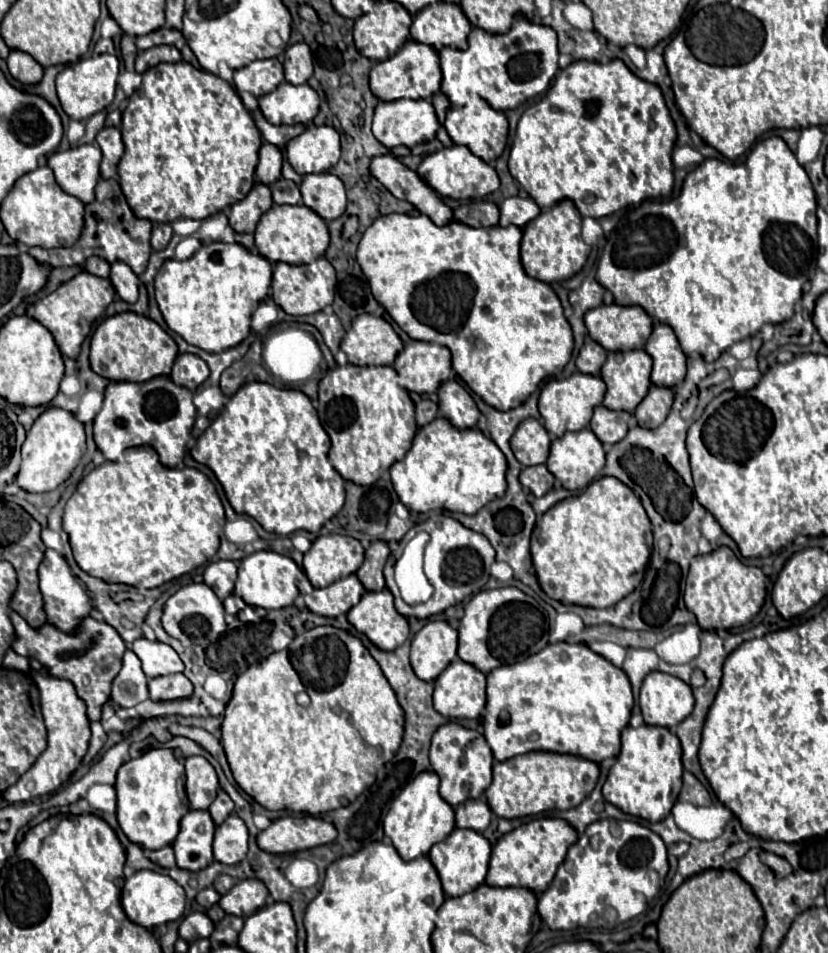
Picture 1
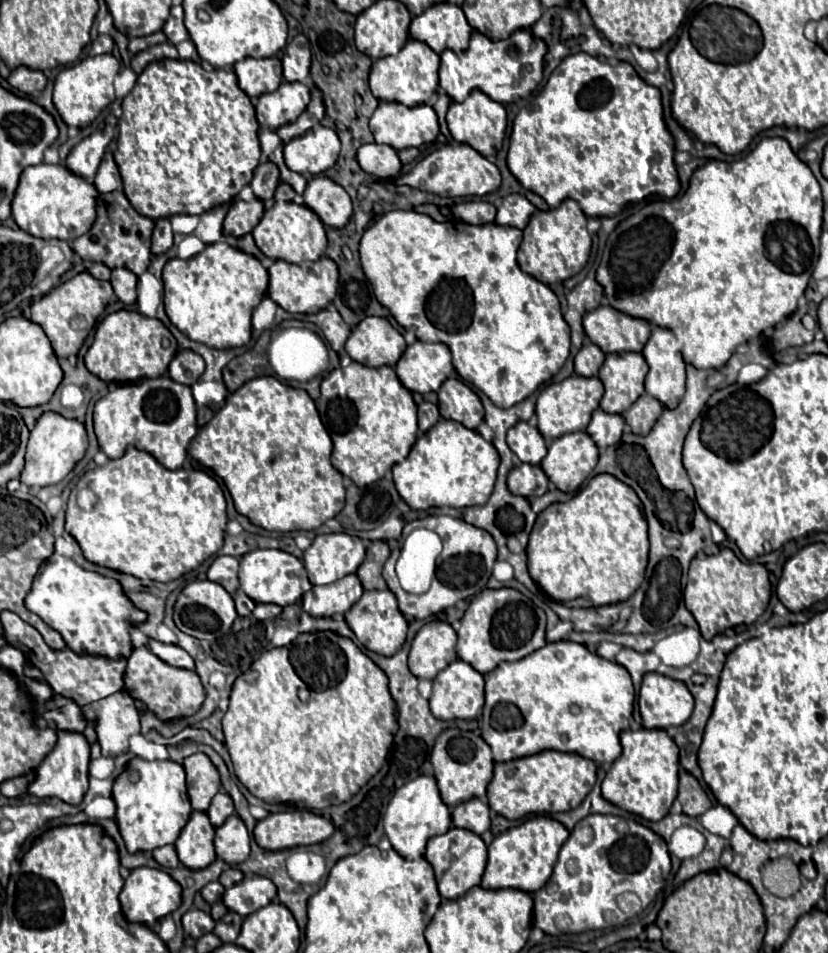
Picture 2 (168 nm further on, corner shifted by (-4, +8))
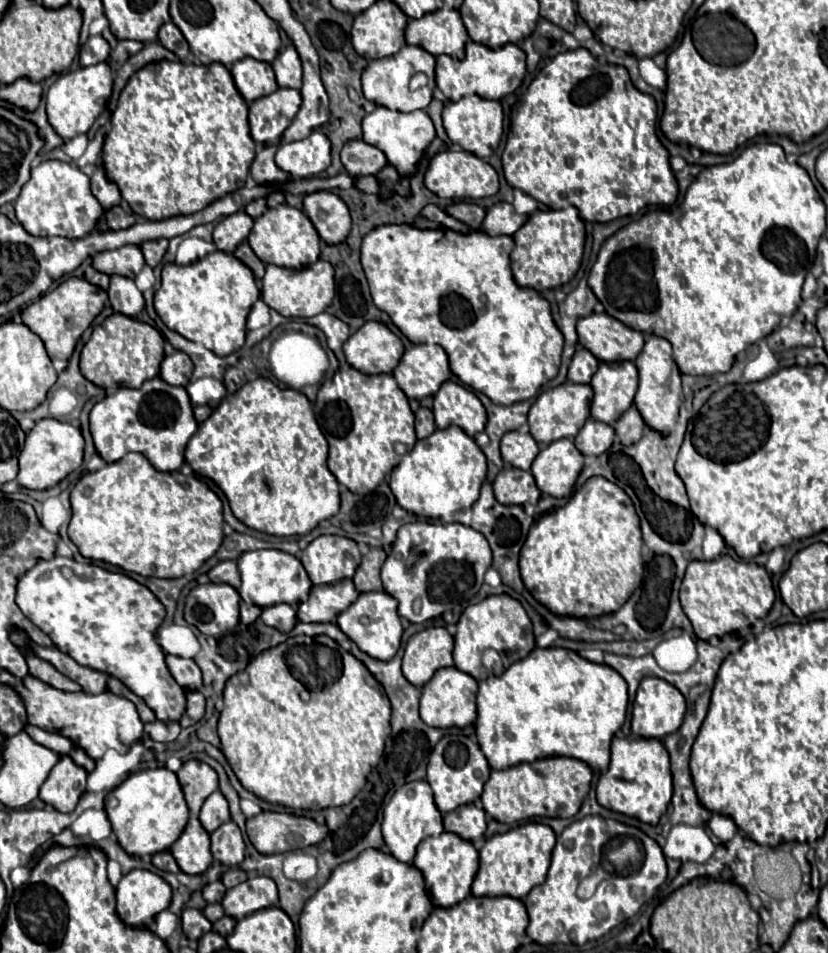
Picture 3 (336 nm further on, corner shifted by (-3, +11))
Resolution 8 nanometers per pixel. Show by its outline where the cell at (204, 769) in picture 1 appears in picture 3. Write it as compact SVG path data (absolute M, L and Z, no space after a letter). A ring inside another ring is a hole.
M187 760L177 772L177 778L183 788L191 816L197 816L207 796L213 794L219 786L217 772L201 760Z

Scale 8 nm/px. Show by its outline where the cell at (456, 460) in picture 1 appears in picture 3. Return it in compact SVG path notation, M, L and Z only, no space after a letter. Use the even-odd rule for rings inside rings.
M449 426L445 430L435 430L425 440L417 440L417 444L403 456L401 464L393 468L389 486L401 508L421 518L437 520L455 510L471 508L479 498L485 476L487 460L483 450L461 428Z

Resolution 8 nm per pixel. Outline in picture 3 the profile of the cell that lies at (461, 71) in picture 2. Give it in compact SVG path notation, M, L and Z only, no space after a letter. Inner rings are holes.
M479 42L467 44L467 56L463 60L453 60L451 56L437 56L437 86L439 90L453 102L461 100L463 96L477 94L487 100L501 100L503 96L515 92L527 74L527 56L517 44L505 44L499 48L489 48Z

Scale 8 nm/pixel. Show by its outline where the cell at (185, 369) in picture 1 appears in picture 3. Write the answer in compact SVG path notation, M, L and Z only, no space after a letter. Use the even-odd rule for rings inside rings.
M177 350L177 352L169 354L169 356L165 356L159 376L167 384L185 386L185 384L189 384L191 376L193 376L193 362L189 360L189 356L185 356L185 352Z

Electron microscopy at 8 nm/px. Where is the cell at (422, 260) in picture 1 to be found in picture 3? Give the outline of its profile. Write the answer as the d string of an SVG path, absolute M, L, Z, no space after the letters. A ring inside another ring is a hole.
M383 224L373 228L363 244L361 244L361 264L365 270L365 276L369 280L369 288L371 288L371 296L373 302L377 304L379 310L387 312L393 320L393 324L415 344L439 344L443 346L443 350L449 356L449 364L451 364L451 372L461 378L461 382L473 390L483 392L485 396L489 396L489 400L493 400L493 404L515 404L521 400L529 400L533 398L539 388L549 382L551 378L557 376L559 364L561 364L561 352L563 352L563 336L561 330L555 326L553 316L551 316L551 306L549 302L533 288L521 288L511 272L511 264L509 264L509 254L515 248L515 240L513 236L489 236L481 230L473 230L469 234L461 234L449 228L437 228L437 230L421 230L415 228L411 224Z

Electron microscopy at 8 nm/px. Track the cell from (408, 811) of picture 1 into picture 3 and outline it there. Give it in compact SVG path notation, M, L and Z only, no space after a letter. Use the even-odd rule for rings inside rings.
M415 780L409 784L403 784L391 798L391 802L385 806L383 812L383 838L389 846L389 852L401 860L401 862L413 862L417 844L425 836L439 836L443 832L443 818L439 808L433 800L433 790L429 788L427 780Z

